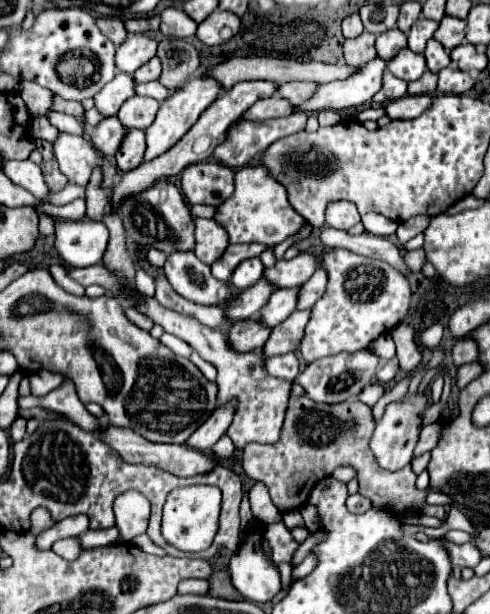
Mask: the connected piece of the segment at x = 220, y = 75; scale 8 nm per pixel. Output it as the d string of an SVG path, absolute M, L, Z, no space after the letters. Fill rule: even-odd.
M230 57L208 71L204 71L206 77L214 77L222 85L222 93L232 89L236 83L242 81L256 81L266 79L274 83L286 83L286 81L316 81L316 83L330 83L336 79L346 79L354 69L348 65L324 65L324 63L298 63L294 59L274 59L274 57Z

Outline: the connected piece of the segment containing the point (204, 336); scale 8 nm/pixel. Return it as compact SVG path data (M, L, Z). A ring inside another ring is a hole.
M144 297L144 301L146 305L140 307L142 313L146 313L154 323L162 325L164 331L174 333L186 343L190 343L206 361L210 361L218 369L218 379L216 379L220 389L218 403L226 403L232 397L238 399L238 411L234 415L232 425L228 427L228 437L234 441L234 445L244 447L246 443L252 443L252 441L278 441L286 405L288 405L288 395L290 395L290 381L276 379L269 375L256 351L240 353L234 347L230 349L230 341L226 333L198 325L198 321L162 307L154 297L150 299Z

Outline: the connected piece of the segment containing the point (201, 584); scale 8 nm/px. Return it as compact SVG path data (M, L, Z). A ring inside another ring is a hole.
M186 579L178 585L178 593L180 595L188 595L188 593L208 593L210 583L204 579Z

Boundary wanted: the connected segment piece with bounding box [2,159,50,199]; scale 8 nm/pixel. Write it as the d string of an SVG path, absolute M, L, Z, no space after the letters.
M24 159L24 161L6 161L2 165L2 171L4 171L4 175L10 181L14 181L14 185L24 187L26 191L30 191L38 199L42 199L42 197L46 197L50 193L46 189L46 183L44 183L40 167L36 163L32 163L30 159Z

